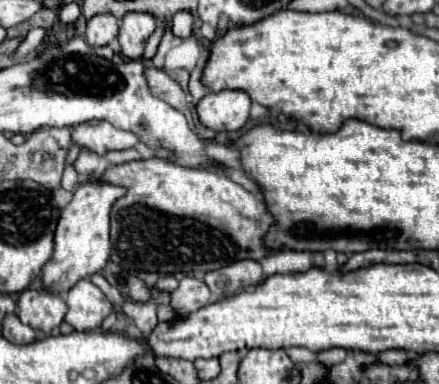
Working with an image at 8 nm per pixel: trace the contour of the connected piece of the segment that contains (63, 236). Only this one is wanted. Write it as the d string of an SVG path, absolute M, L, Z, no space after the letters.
M84 182L78 186L74 198L60 214L54 232L54 254L42 266L42 284L46 292L66 292L80 278L102 272L110 256L110 208L120 196L124 196L124 188L112 184Z

